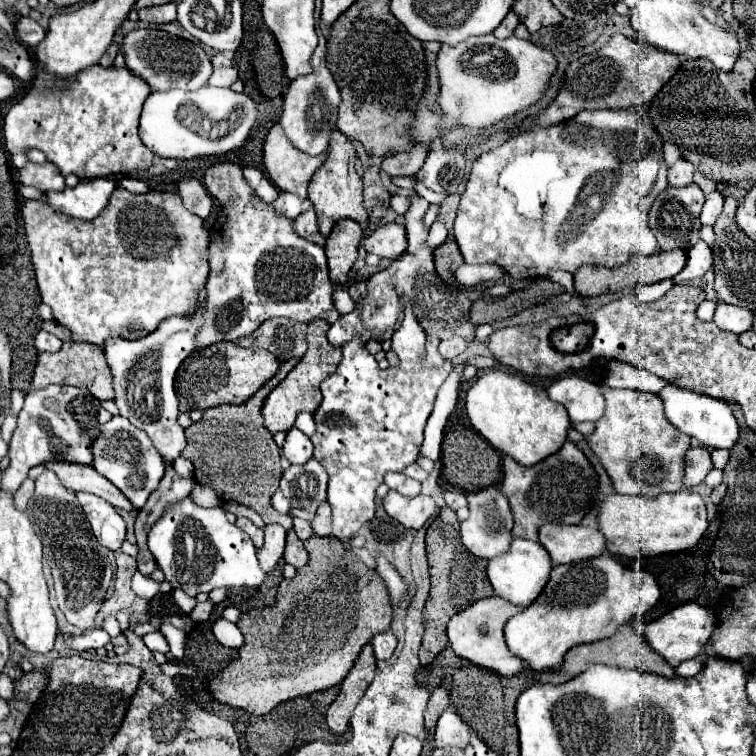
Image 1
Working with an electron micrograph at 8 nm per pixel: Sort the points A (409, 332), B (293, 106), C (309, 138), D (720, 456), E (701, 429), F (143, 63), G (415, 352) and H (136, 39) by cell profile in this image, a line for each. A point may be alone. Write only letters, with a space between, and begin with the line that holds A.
A G
B C
D
E
F H

